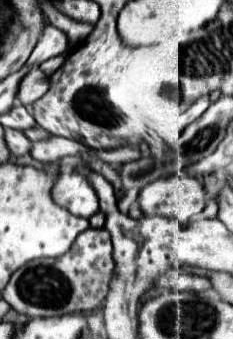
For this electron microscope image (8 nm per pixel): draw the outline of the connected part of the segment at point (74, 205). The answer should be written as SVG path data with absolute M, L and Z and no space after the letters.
M60 172L54 180L52 188L52 198L58 202L62 208L70 210L74 216L90 218L94 216L100 206L98 206L98 196L90 182L82 178L80 174L74 172Z

